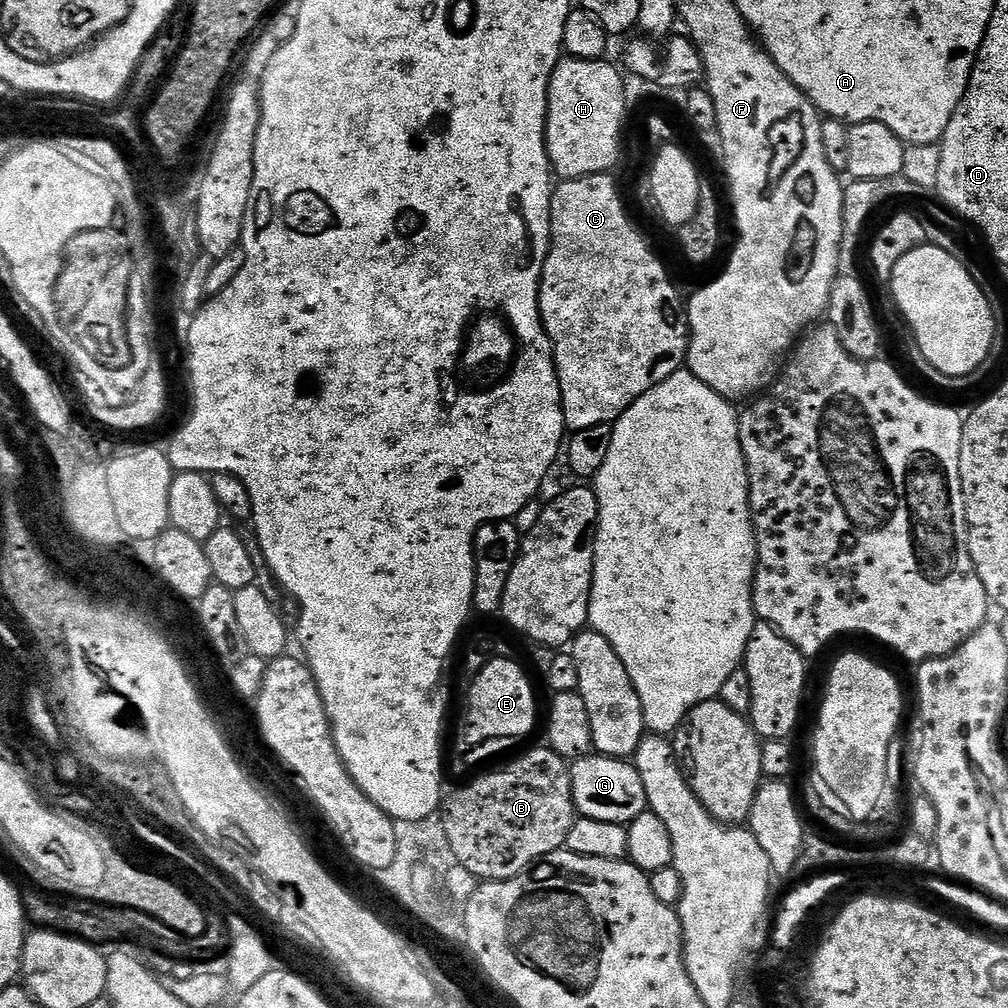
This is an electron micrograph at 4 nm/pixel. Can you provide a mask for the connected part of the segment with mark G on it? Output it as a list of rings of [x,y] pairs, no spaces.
[[[593,754],[581,760],[571,761],[570,771],[572,797],[577,813],[583,819],[627,826],[634,818],[649,811],[646,786],[642,786],[642,774],[638,774],[635,763],[618,756]]]

